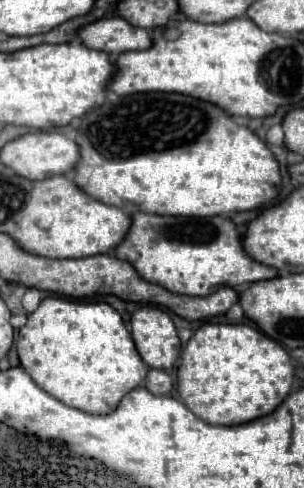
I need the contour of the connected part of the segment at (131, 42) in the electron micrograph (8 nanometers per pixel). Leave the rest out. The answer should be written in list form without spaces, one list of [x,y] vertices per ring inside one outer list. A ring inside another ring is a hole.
[[[120,16],[102,18],[80,30],[80,38],[88,48],[108,54],[124,54],[130,50],[146,50],[152,46],[150,32],[128,24]]]

